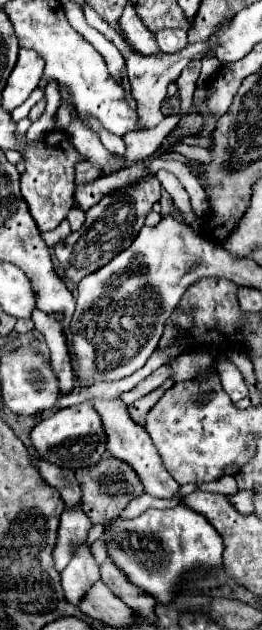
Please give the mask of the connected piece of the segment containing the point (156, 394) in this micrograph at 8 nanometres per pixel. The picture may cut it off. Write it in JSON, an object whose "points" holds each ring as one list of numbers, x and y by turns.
{"points":[[167,379,157,391,153,391,153,393,149,393,147,397,131,403,131,405,129,405,129,415,131,415,131,419,135,419,135,423,139,423,141,427,145,427,145,415,153,409,153,405,161,399,161,395,163,395,167,389,171,389,171,387,173,387,173,381]]}

